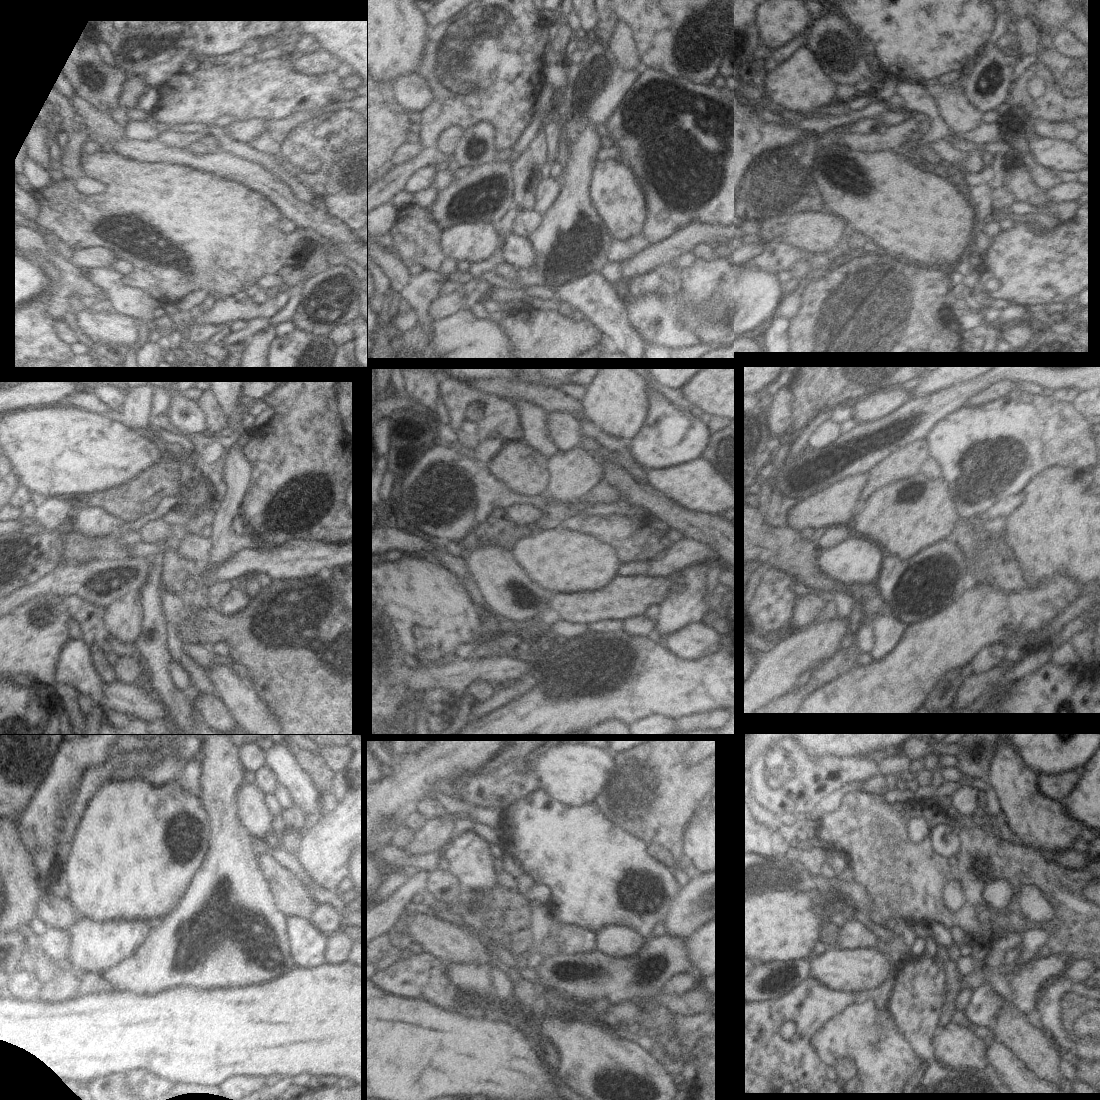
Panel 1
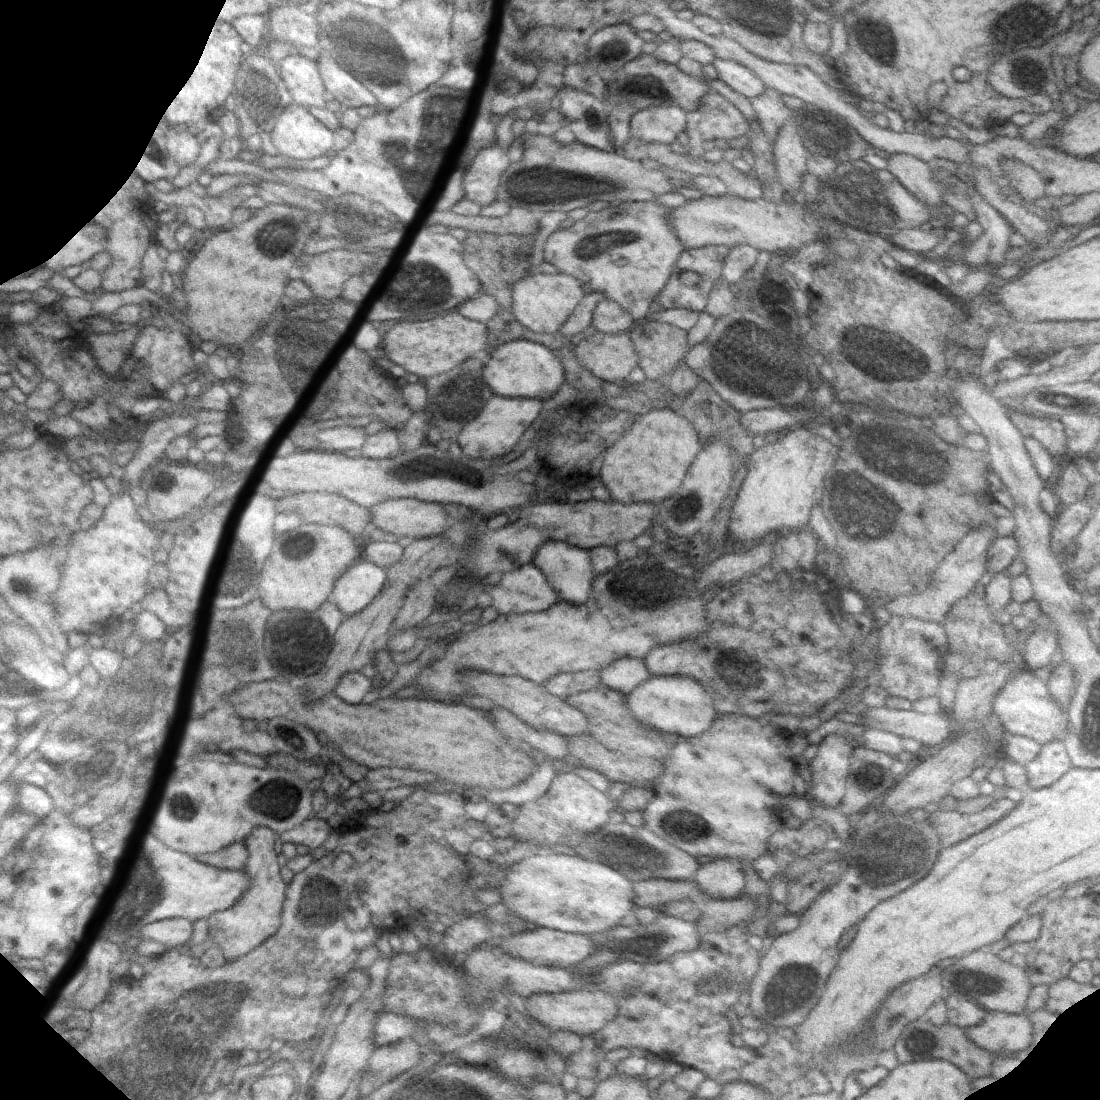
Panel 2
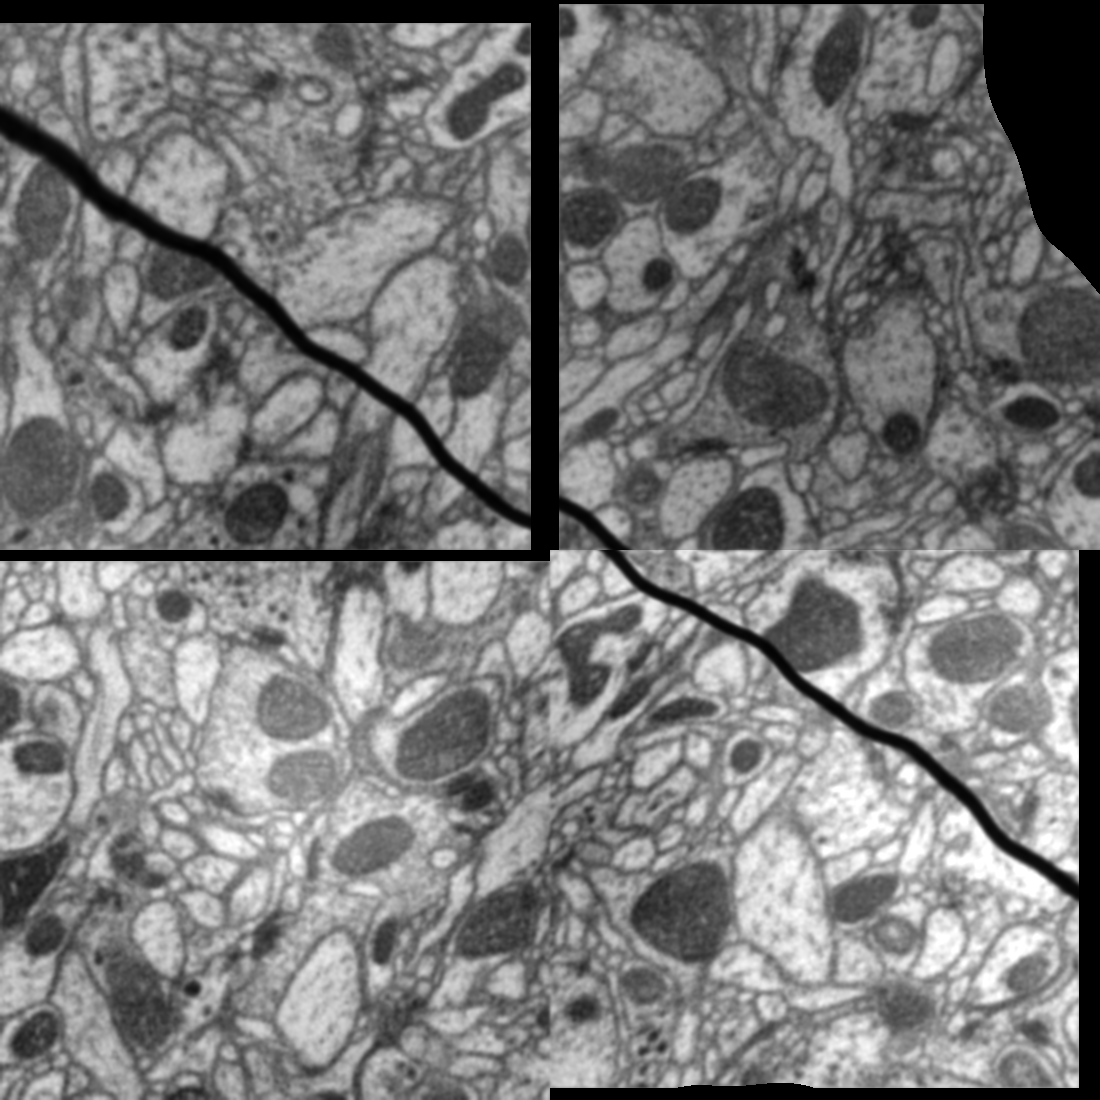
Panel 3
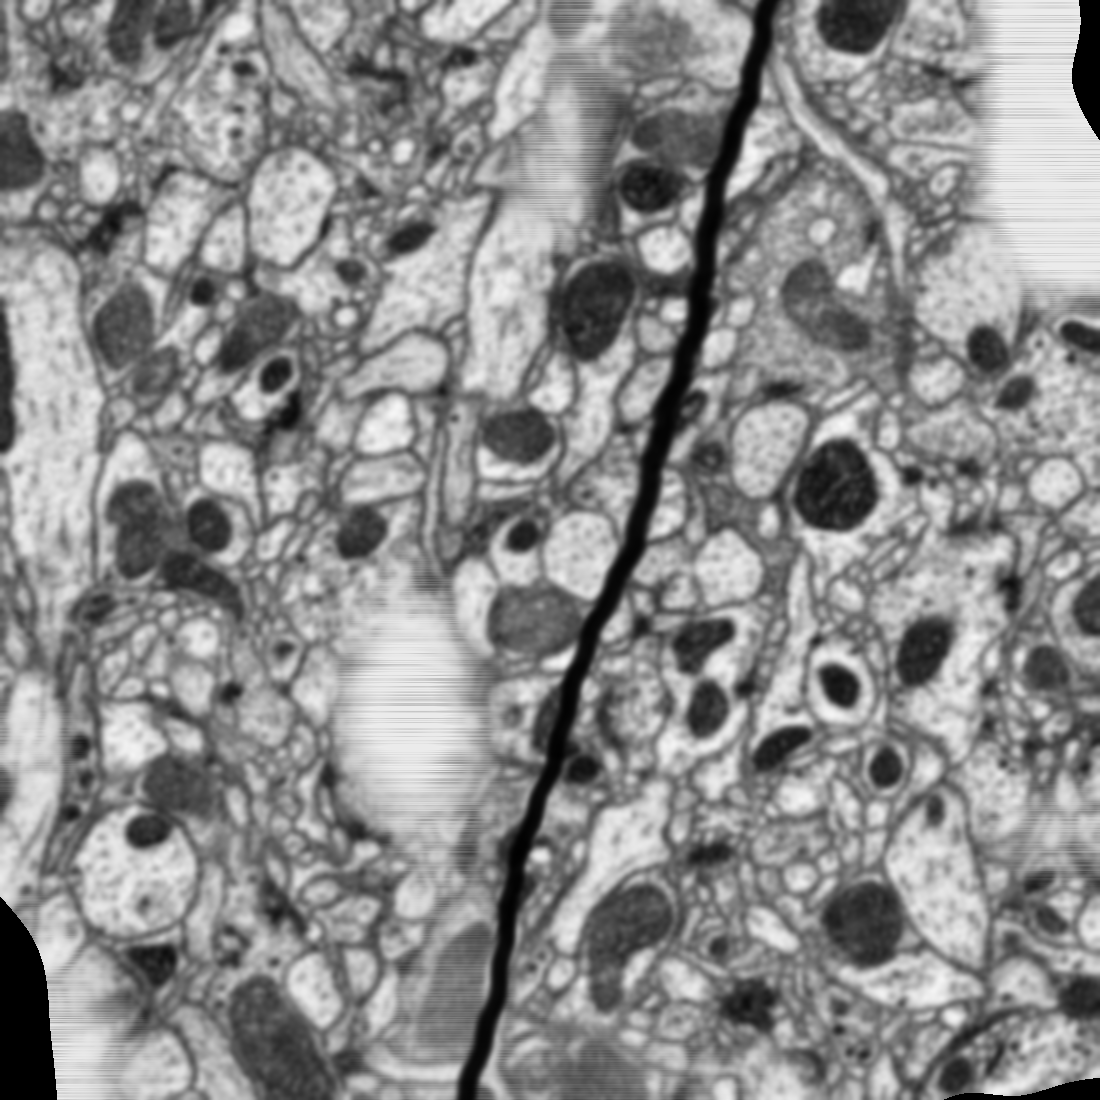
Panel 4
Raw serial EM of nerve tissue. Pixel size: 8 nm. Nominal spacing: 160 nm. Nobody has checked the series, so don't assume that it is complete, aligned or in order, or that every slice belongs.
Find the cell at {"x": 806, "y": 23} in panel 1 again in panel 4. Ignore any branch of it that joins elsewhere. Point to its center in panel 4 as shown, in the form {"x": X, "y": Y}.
{"x": 1095, "y": 515}

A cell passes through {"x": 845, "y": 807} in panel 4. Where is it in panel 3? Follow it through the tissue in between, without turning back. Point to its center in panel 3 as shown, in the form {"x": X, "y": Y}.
{"x": 697, "y": 750}

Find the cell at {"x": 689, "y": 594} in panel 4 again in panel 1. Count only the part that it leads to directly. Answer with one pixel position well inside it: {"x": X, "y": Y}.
{"x": 564, "y": 431}

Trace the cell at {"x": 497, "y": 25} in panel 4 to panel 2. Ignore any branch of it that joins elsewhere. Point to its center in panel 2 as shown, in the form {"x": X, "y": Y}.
{"x": 234, "y": 855}

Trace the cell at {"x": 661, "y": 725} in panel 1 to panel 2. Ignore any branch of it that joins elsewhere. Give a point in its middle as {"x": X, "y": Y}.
{"x": 623, "y": 675}

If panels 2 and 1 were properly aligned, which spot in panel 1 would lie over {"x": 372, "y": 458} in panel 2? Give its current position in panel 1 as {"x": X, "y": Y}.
{"x": 831, "y": 445}

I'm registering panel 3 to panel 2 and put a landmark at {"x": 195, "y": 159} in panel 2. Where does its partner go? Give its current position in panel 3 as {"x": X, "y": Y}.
{"x": 1011, "y": 441}

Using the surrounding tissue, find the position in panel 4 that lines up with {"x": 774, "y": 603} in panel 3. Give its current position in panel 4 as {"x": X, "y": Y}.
{"x": 904, "y": 583}

